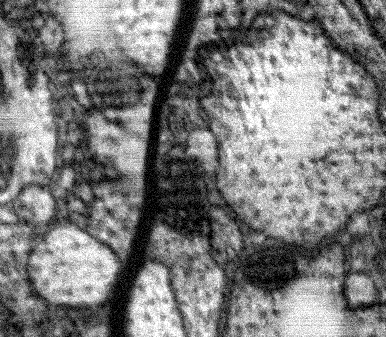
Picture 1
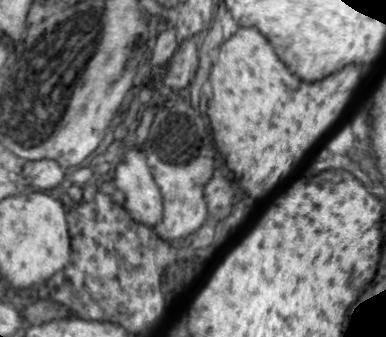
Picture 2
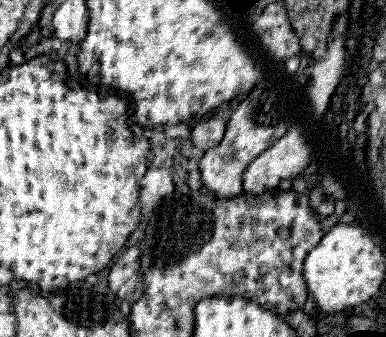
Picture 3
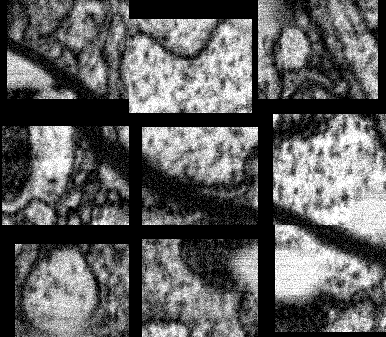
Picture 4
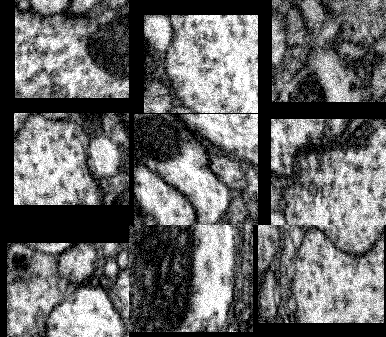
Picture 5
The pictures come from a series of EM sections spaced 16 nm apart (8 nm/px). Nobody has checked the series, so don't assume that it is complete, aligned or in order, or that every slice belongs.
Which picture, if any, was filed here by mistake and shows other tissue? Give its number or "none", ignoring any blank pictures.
none

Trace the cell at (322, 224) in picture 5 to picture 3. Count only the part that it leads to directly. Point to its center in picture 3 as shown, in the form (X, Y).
(50, 200)

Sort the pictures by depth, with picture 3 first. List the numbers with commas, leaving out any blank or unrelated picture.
3, 4, 1, 2, 5

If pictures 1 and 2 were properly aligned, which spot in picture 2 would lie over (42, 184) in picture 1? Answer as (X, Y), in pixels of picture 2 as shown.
(62, 165)

